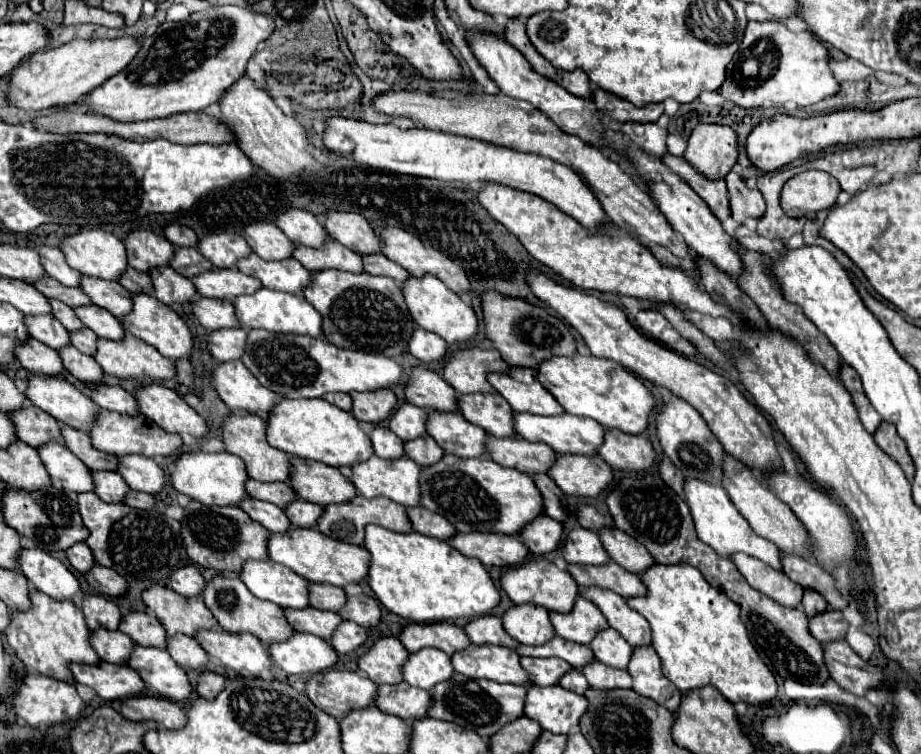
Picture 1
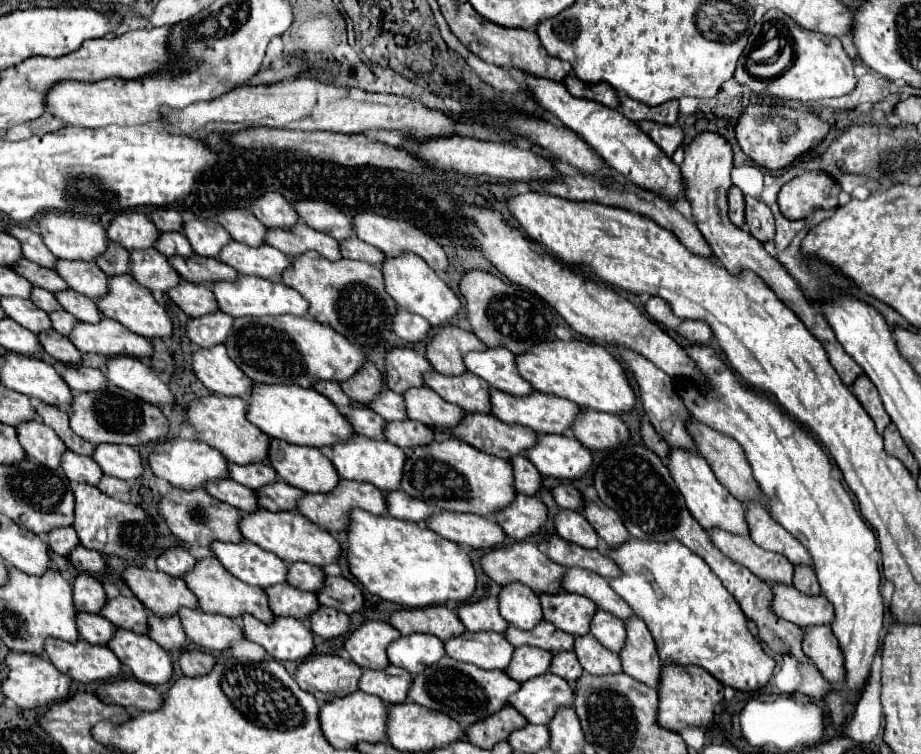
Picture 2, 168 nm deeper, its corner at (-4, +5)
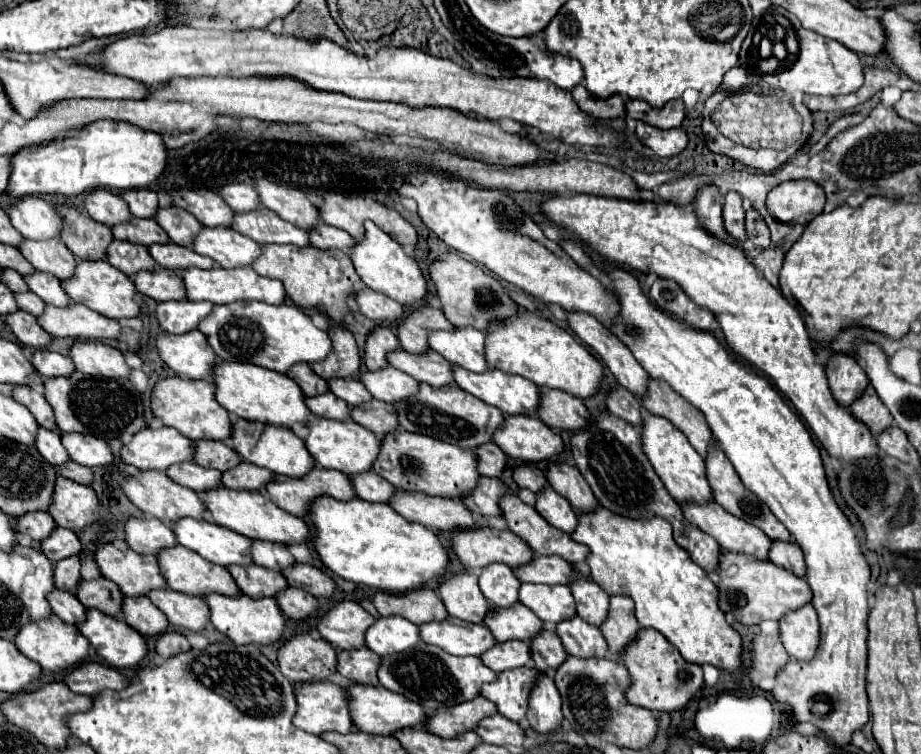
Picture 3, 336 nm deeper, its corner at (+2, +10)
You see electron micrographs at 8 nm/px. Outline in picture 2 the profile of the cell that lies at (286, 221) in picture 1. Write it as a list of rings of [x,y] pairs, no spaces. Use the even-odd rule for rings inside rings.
[[[265,193],[259,199],[251,203],[251,213],[263,221],[267,227],[279,227],[279,229],[291,229],[299,217],[289,201],[285,201],[279,193]]]

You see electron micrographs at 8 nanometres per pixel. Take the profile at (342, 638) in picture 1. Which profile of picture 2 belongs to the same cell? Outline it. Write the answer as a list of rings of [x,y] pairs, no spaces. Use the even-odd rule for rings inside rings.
[[[319,607],[309,617],[309,629],[323,639],[347,635],[349,633],[349,617],[337,609]]]

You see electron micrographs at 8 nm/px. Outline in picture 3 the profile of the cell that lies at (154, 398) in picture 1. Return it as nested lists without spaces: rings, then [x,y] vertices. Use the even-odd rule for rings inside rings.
[[[75,342],[75,346],[71,348],[69,356],[73,358],[75,366],[79,372],[89,374],[89,376],[105,376],[105,378],[129,378],[131,374],[131,366],[125,362],[125,356],[121,350],[103,344],[103,342]]]

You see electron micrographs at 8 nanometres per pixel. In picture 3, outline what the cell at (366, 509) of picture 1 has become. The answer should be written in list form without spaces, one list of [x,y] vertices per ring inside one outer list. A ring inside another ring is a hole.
[[[315,466],[305,478],[275,476],[275,480],[265,488],[279,508],[291,512],[293,516],[309,516],[311,504],[317,496],[333,496],[337,500],[357,498],[353,482],[343,472],[329,472]]]

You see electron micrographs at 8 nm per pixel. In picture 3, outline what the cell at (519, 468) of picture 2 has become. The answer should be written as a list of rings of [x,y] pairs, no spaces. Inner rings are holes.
[[[483,444],[475,452],[479,456],[479,468],[483,476],[499,478],[507,468],[507,454],[497,444]]]

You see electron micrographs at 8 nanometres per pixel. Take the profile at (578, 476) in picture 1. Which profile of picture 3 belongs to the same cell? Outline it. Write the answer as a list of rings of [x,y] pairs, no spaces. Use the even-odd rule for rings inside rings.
[[[507,416],[505,420],[509,420],[509,424],[505,424],[493,438],[507,456],[525,464],[535,464],[553,460],[565,450],[561,436],[539,418]]]

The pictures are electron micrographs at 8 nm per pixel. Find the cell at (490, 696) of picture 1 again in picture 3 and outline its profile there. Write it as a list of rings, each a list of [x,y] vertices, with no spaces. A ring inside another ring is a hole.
[[[421,642],[417,648],[413,648],[413,652],[403,652],[401,656],[385,656],[381,660],[379,680],[387,690],[403,694],[433,714],[441,708],[451,708],[477,698],[481,694],[481,686],[497,680],[497,674],[481,664],[481,658],[459,658],[437,646]]]

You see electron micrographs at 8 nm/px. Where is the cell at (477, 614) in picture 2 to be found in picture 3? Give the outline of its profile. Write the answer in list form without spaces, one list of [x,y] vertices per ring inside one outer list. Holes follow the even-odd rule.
[[[459,574],[441,580],[439,596],[449,616],[481,624],[489,612],[489,604],[479,590],[475,574]]]

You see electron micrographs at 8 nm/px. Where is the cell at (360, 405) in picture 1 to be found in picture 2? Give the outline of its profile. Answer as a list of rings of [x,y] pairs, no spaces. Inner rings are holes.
[[[367,363],[363,365],[363,369],[359,369],[359,373],[355,373],[355,377],[349,377],[347,381],[339,381],[339,385],[351,401],[365,405],[381,391],[383,377],[373,363]]]

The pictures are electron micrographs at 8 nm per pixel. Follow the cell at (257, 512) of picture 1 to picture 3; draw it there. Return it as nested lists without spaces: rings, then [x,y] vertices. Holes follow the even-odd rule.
[[[177,464],[177,468],[169,468],[167,472],[175,482],[203,494],[205,490],[215,490],[221,486],[221,472],[209,470],[197,464]]]

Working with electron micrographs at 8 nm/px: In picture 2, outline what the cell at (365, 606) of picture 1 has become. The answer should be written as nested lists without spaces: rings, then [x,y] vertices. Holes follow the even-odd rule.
[[[327,577],[327,589],[319,589],[317,601],[325,607],[353,613],[363,607],[363,593],[355,583],[345,577]]]

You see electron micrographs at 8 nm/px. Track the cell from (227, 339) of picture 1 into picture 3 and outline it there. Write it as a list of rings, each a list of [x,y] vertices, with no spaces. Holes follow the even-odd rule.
[[[191,300],[161,302],[157,306],[157,318],[169,334],[185,334],[197,330],[201,320],[211,316],[211,312],[213,312],[213,304],[191,302]]]

